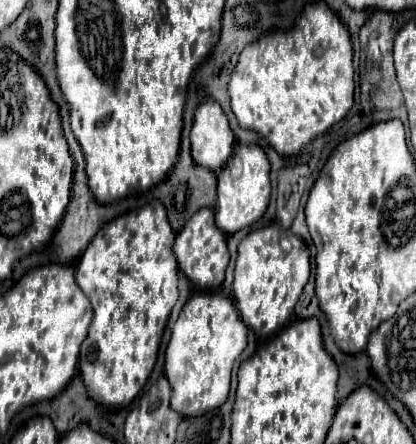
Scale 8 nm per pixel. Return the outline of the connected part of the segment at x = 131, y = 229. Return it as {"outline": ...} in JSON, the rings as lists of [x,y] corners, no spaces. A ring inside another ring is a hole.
{"outline":[[[151,201],[137,213],[125,213],[109,223],[105,223],[85,253],[79,259],[75,281],[81,291],[89,297],[93,307],[93,321],[89,325],[89,335],[81,345],[79,373],[87,387],[89,397],[103,407],[127,407],[145,381],[149,379],[153,365],[157,361],[159,343],[167,327],[167,319],[177,301],[177,259],[173,255],[175,231],[169,225],[163,203]]]}

